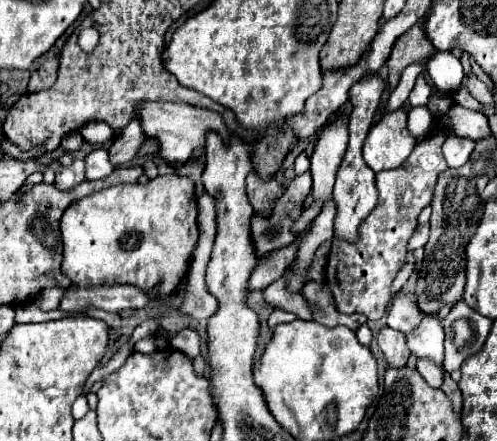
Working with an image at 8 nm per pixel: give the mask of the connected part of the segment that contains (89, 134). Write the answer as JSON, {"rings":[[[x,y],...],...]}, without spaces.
{"rings":[[[91,121],[79,129],[79,135],[89,145],[101,145],[101,143],[109,143],[115,133],[109,125],[103,125],[99,121]]]}

